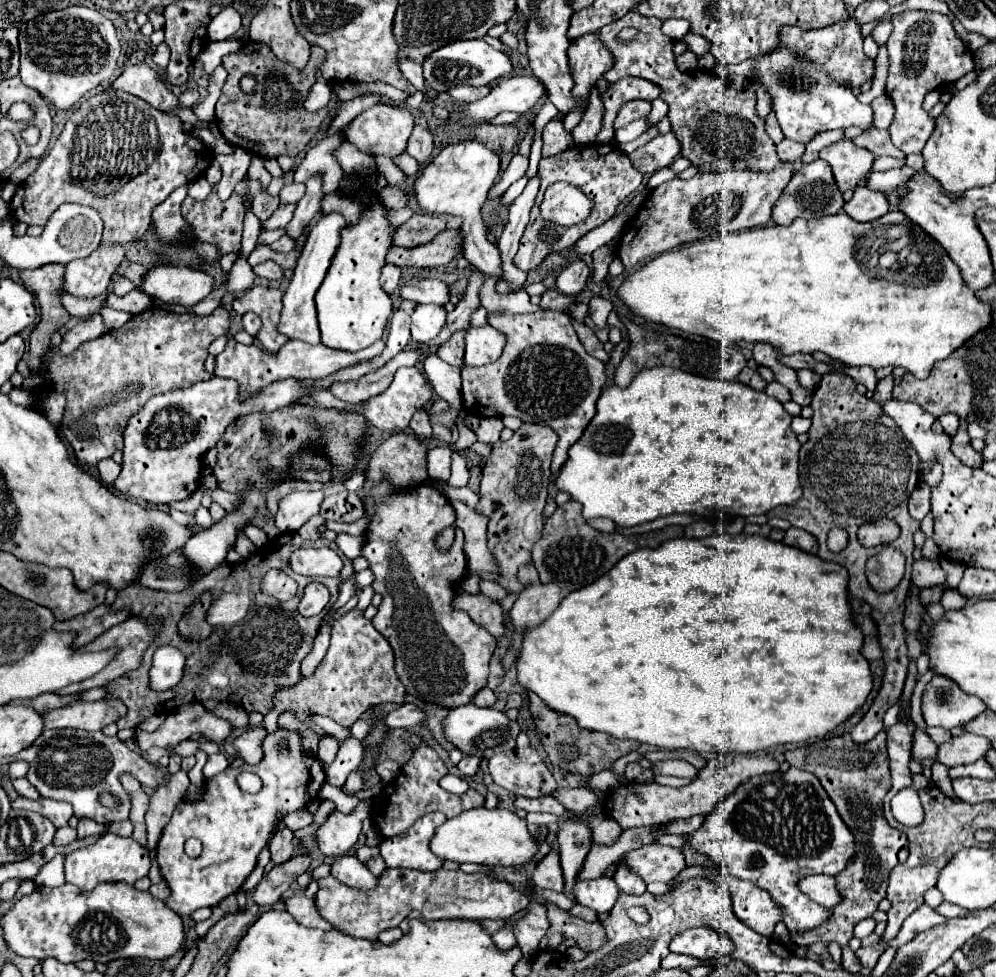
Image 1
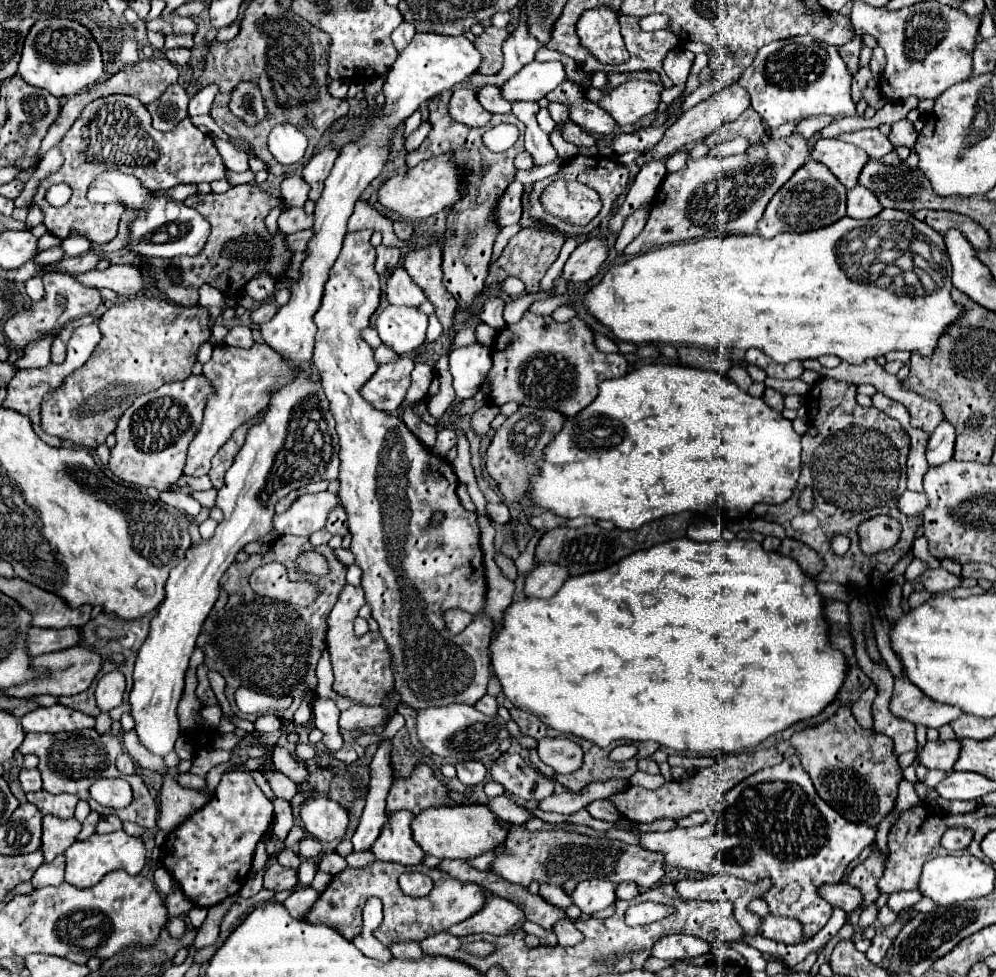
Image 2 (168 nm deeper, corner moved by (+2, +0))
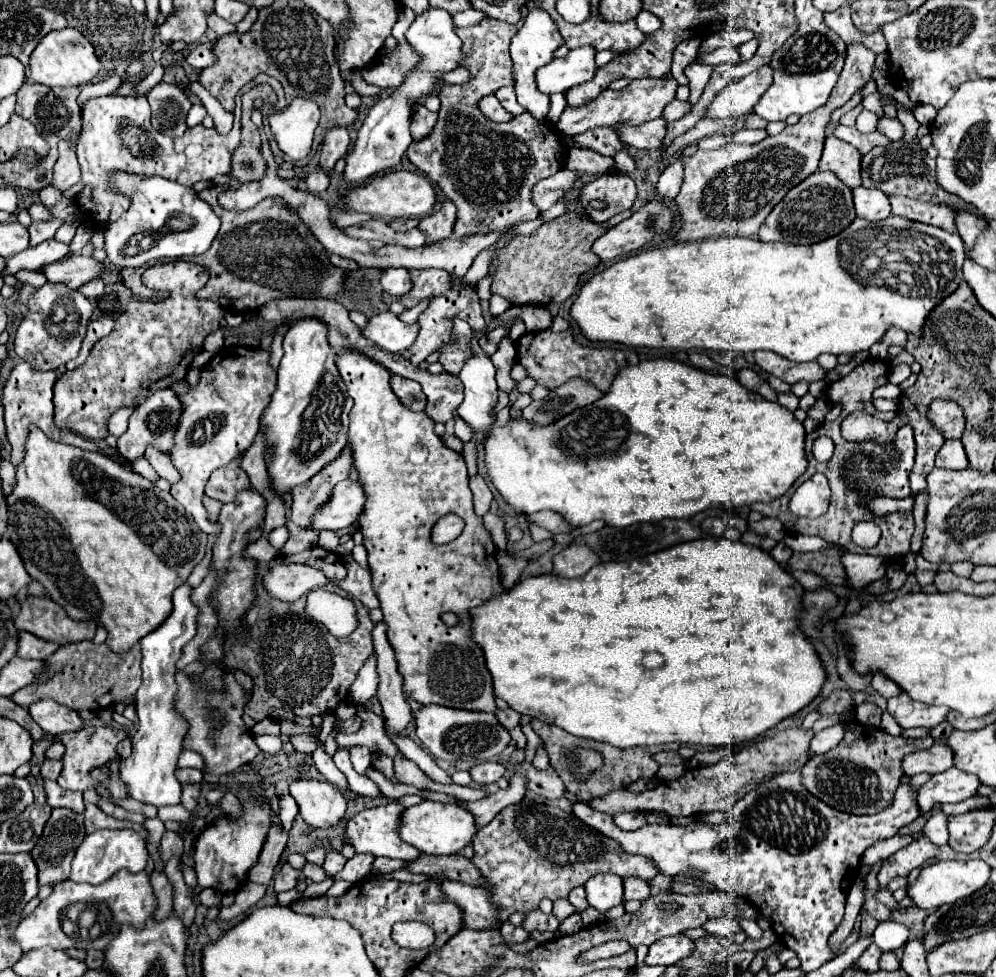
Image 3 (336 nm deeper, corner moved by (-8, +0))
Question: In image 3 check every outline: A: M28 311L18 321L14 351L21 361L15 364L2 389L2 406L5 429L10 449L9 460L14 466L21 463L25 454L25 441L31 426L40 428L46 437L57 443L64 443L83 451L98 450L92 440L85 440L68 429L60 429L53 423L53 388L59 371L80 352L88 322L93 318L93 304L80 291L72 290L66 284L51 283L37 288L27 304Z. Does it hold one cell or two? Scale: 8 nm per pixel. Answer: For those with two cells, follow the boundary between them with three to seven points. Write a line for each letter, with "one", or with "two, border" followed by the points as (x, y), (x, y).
A: two, border (21, 361), (25, 360), (37, 369), (58, 371)

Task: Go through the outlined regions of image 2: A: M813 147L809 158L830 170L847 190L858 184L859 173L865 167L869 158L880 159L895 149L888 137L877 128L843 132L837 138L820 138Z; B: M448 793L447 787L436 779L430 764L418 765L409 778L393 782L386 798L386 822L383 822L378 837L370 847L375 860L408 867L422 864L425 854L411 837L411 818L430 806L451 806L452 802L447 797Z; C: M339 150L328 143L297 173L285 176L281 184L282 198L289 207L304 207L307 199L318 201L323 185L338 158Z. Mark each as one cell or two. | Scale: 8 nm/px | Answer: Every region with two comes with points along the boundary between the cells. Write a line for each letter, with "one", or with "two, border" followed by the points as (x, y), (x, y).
A: two, border (836, 138), (854, 144), (869, 157)
B: two, border (386, 813), (403, 808), (413, 814)
C: two, border (299, 172), (309, 186), (309, 198)

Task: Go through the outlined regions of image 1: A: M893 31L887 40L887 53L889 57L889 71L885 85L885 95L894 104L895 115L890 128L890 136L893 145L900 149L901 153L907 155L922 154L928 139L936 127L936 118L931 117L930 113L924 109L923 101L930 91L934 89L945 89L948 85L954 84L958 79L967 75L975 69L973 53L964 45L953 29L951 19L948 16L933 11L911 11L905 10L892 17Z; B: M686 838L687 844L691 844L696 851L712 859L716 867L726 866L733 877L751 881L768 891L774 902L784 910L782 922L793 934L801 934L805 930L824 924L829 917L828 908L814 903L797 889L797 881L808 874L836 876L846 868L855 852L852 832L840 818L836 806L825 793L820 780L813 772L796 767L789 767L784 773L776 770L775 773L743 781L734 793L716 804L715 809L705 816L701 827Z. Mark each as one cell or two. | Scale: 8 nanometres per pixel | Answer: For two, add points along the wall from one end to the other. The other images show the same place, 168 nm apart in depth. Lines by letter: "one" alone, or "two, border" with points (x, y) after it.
A: one
B: one

